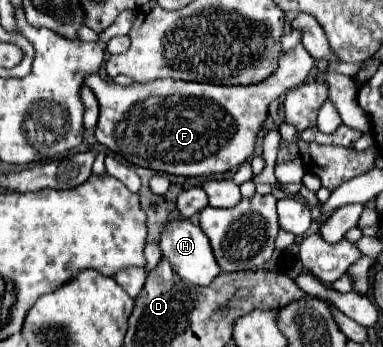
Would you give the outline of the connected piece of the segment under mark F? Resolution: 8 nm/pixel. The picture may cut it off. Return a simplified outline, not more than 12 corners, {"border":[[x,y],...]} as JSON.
{"border":[[302,43],[258,85],[90,75],[96,139],[180,177],[246,163]]}

